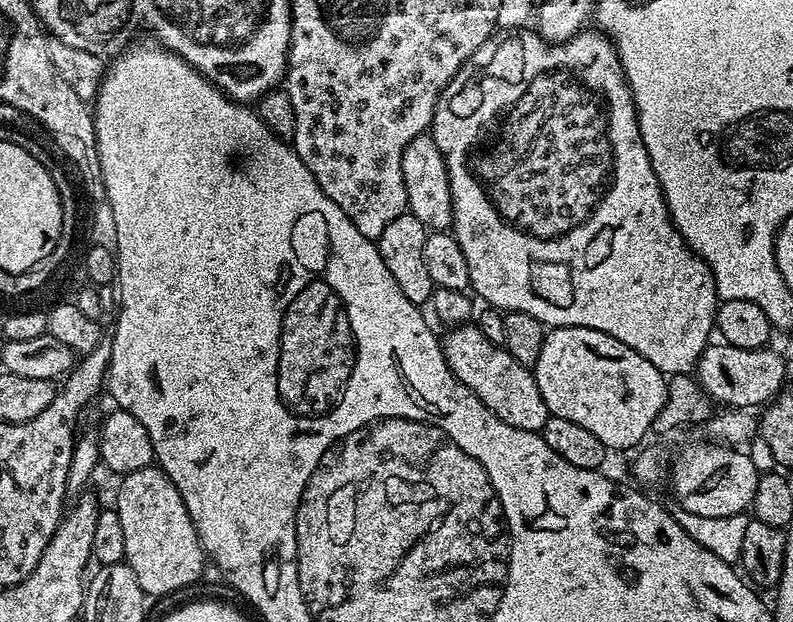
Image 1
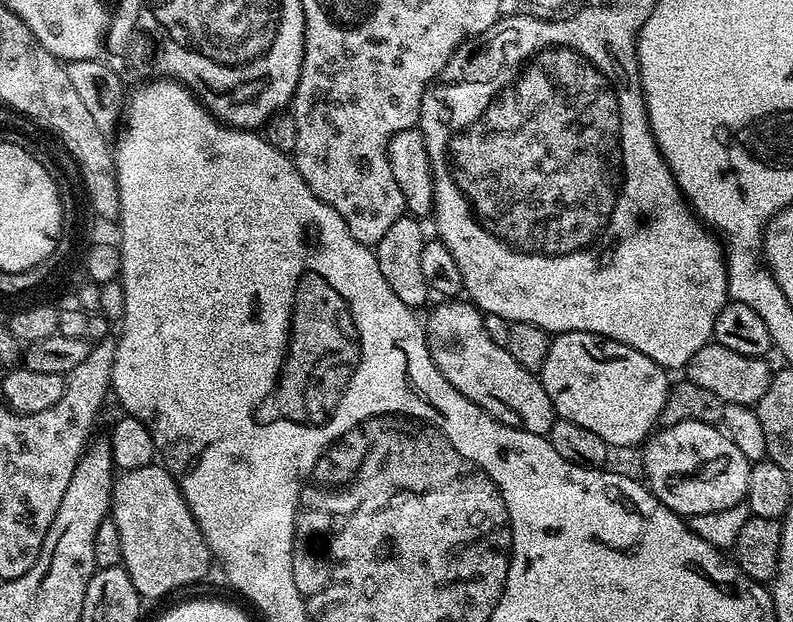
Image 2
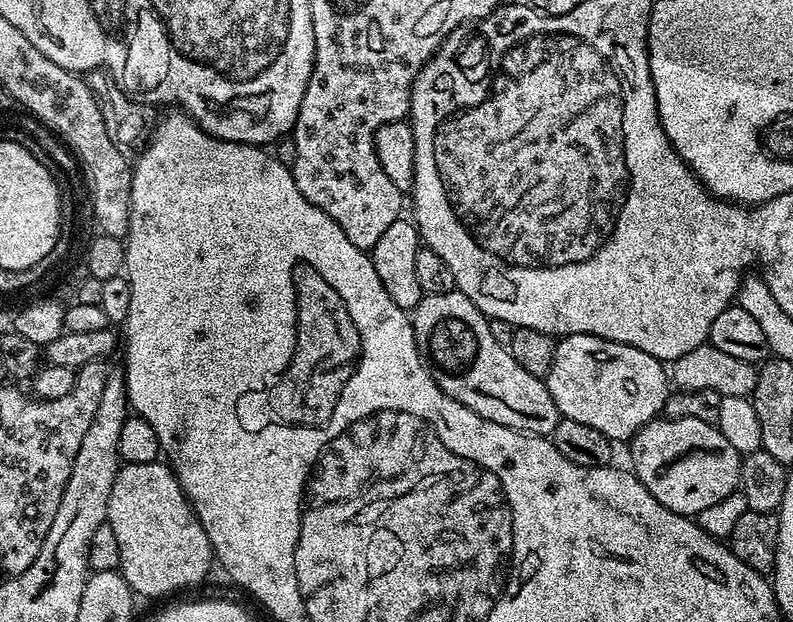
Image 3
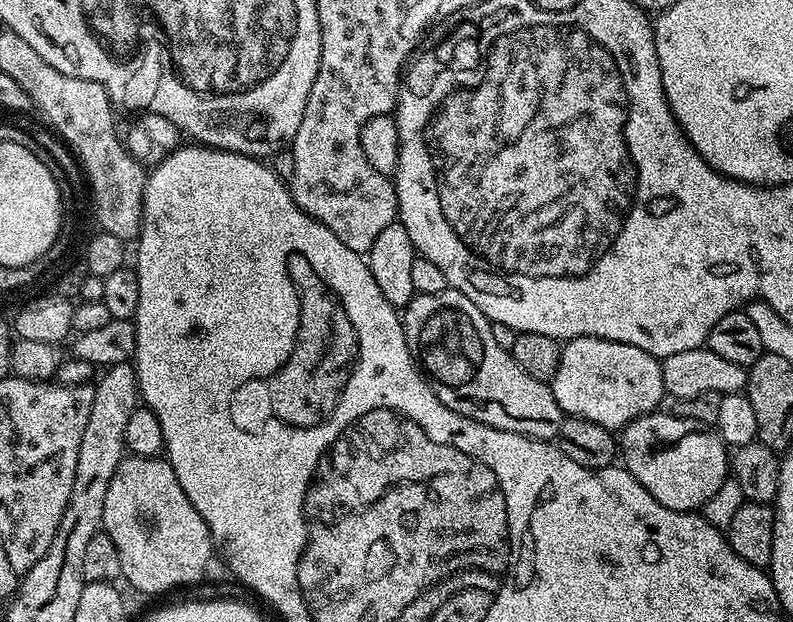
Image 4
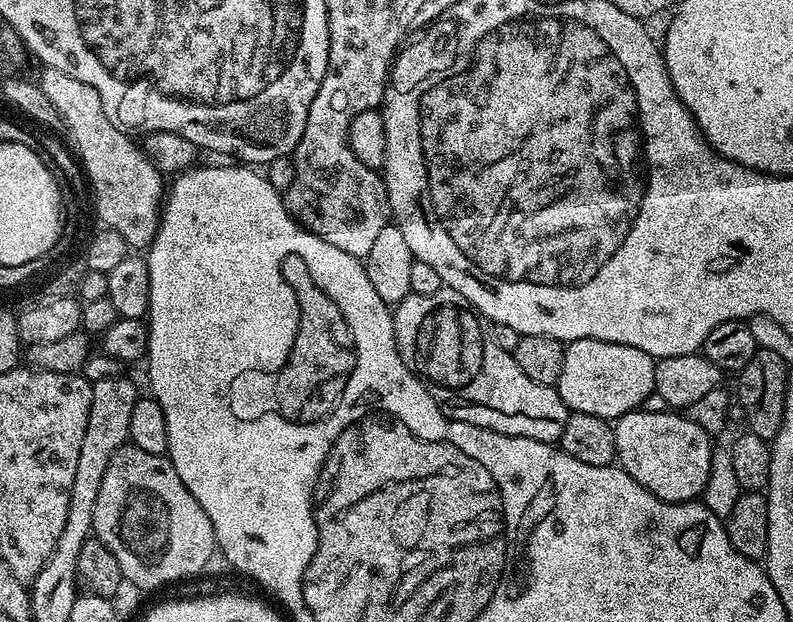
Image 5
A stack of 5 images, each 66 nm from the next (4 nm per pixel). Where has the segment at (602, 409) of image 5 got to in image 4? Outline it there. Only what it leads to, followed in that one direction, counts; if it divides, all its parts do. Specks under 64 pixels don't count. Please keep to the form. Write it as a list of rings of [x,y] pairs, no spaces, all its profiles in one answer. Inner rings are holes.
[[[576,336],[561,347],[558,370],[550,382],[550,387],[565,417],[586,418],[590,422],[598,422],[598,426],[622,430],[632,420],[661,407],[660,399],[665,399],[666,393],[660,365],[661,361],[657,357],[646,354],[646,350],[638,350],[638,346],[603,340],[597,336]]]

